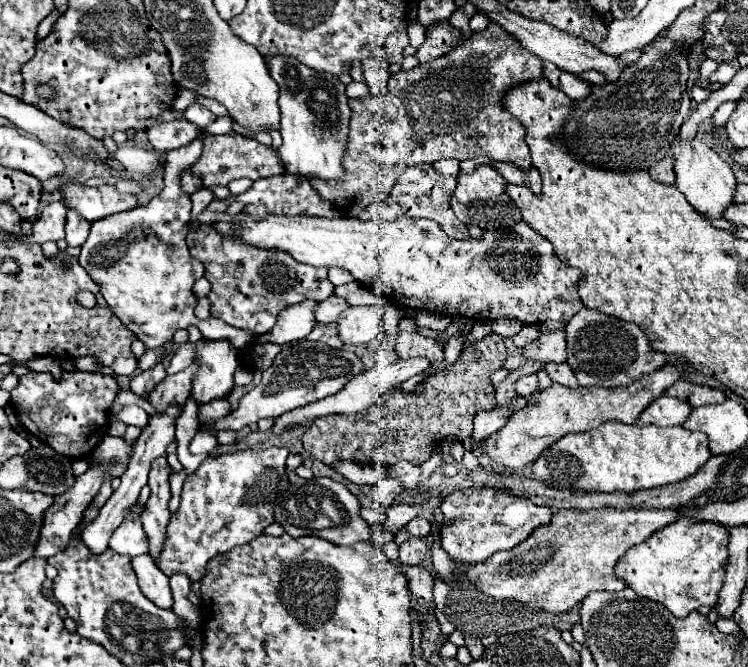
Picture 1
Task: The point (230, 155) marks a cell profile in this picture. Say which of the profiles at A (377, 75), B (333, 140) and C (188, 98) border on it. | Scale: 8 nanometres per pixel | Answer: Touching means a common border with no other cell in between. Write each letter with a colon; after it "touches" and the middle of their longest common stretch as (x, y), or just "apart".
A: apart
B: touches (280, 160)
C: apart

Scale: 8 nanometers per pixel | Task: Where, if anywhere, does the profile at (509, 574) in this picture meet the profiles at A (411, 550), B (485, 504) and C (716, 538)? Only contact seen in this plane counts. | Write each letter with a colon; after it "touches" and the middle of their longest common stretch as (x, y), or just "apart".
A: apart
B: touches (516, 546)
C: touches (632, 546)

